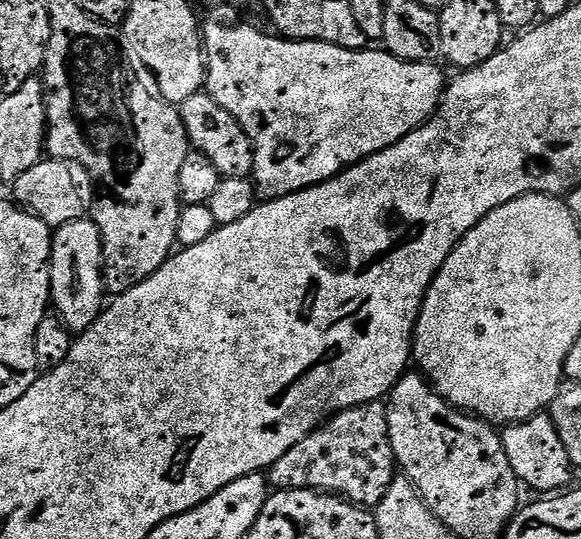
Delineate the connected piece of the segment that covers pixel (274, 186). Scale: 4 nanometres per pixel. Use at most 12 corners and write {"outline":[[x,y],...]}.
{"outline":[[205,23],[261,197],[434,115],[435,63]]}

